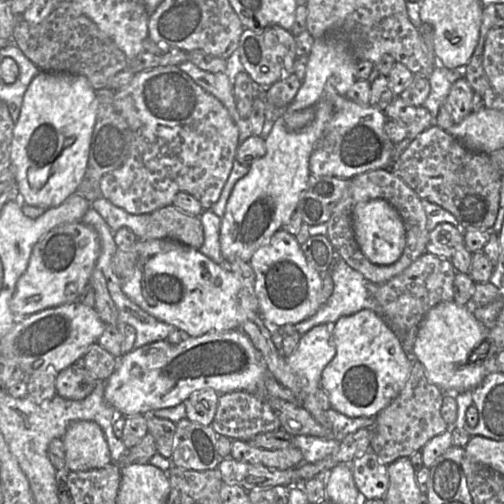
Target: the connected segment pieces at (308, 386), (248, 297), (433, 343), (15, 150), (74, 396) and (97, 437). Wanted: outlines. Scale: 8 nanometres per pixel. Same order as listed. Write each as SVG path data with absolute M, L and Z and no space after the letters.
M321 324L303 334L286 361L302 379L300 404L322 426L331 430L325 411L321 408L317 392L321 387L323 369L336 355L336 348L329 344L333 324Z
M138 239L135 247L136 264L132 274L122 279L122 291L131 301L155 318L173 325L190 337L197 337L209 332L240 329L245 320L259 315L259 302L254 291L245 288L230 269L217 264L199 249L171 239Z
M454 300L441 302L430 309L418 325L413 346L416 360L424 366L428 381L440 388L445 394L459 394L472 391L482 383L486 376L497 371L496 356L486 355L476 362L469 361L469 356L473 350L487 340L488 329L475 318L472 309L458 305Z
M40 71L32 79L24 94L11 143L11 169L26 204L47 210L77 193L88 164L97 108L96 90L83 75Z
M74 364L56 374L56 394L67 400L82 400L95 389L97 381L83 367Z
M72 422L61 440L65 450L67 472L104 468L111 464L104 433L95 422Z

